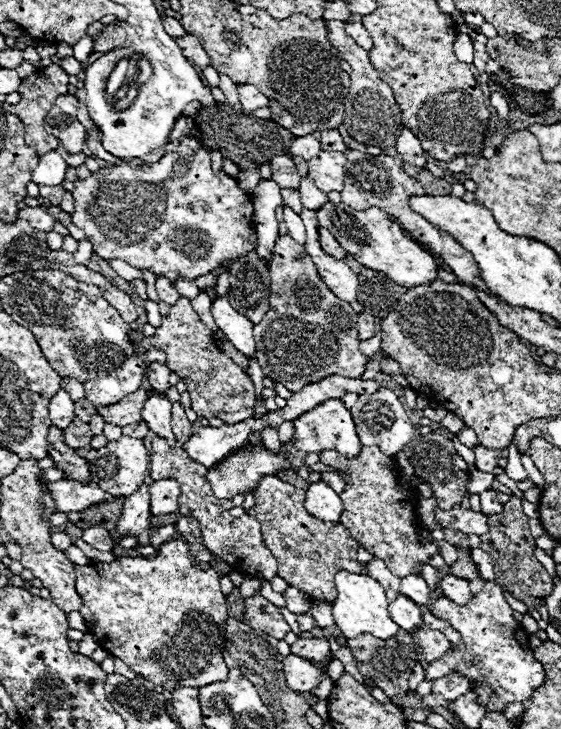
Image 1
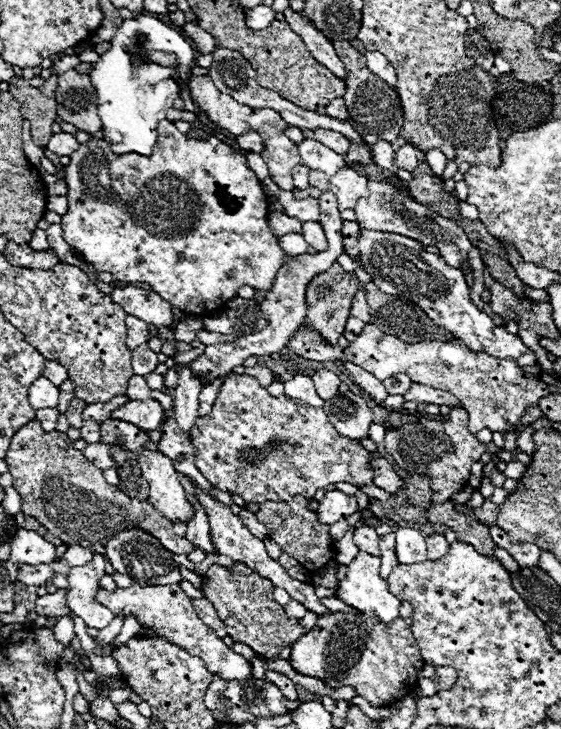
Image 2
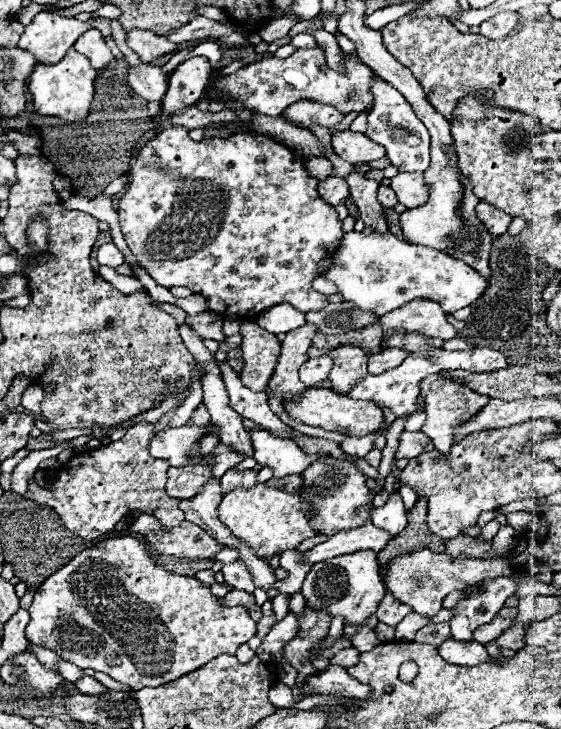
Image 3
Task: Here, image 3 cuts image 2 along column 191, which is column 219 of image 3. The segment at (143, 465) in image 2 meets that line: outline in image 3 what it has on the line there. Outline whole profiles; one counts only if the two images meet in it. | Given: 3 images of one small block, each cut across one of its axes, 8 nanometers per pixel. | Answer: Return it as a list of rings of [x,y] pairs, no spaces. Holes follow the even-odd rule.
[[[256,484],[248,490],[236,488],[224,494],[222,502],[218,504],[218,516],[236,538],[250,544],[252,552],[258,558],[266,556],[270,560],[276,552],[290,550],[302,540],[314,536],[314,528],[308,524],[304,508],[306,504],[298,502],[298,494],[290,494],[266,484]]]

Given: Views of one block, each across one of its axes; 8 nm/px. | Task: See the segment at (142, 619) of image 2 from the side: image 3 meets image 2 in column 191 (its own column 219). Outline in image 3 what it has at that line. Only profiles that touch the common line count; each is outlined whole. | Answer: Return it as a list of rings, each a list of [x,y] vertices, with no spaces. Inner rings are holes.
[[[110,536],[74,556],[74,560],[42,582],[28,612],[30,624],[26,626],[26,638],[30,644],[56,650],[60,658],[78,668],[104,672],[134,690],[168,684],[198,670],[218,654],[236,654],[236,648],[256,634],[256,622],[244,606],[224,608],[220,598],[210,592],[210,586],[196,578],[168,572],[158,564],[148,544],[136,536]]]

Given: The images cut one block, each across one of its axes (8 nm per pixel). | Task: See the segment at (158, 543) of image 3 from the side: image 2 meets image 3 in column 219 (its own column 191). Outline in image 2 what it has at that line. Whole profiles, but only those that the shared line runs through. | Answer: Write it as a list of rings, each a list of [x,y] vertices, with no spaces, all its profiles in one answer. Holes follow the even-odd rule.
[[[32,420],[14,434],[10,452],[6,454],[6,464],[10,474],[16,478],[14,488],[22,498],[22,512],[36,518],[64,544],[100,548],[126,526],[138,526],[156,536],[172,554],[188,556],[194,552],[194,544],[176,536],[172,532],[172,522],[166,520],[152,504],[138,502],[136,498],[128,498],[122,490],[112,488],[104,480],[104,472],[88,462],[84,454],[76,450],[72,442],[68,442],[66,434],[56,430],[44,432],[38,420]]]

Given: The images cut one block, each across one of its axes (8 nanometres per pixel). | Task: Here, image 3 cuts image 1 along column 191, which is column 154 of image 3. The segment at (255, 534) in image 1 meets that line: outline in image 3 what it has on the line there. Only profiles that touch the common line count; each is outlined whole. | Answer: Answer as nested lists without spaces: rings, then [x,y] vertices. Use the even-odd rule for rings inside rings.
[[[138,422],[130,426],[124,438],[72,456],[64,468],[50,478],[50,490],[32,482],[30,492],[26,492],[24,498],[54,508],[66,528],[84,540],[94,540],[114,530],[122,518],[136,510],[156,516],[162,524],[174,528],[174,524],[184,520],[184,512],[178,508],[180,500],[168,496],[164,490],[170,464],[150,456],[150,440],[156,432],[156,422]]]

